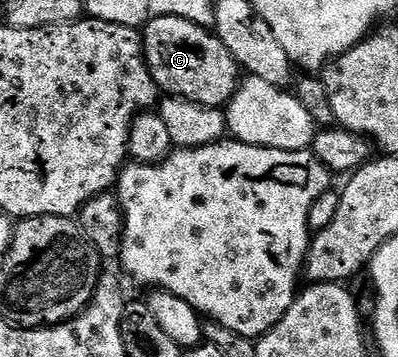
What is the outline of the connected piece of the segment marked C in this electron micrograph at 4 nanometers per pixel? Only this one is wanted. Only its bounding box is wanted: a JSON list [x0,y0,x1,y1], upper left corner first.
[143,17,243,108]

